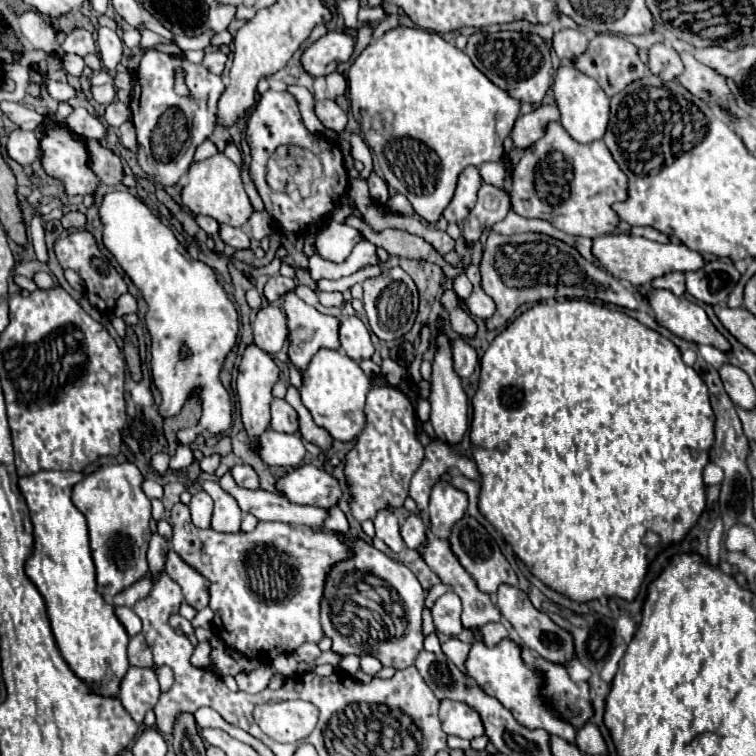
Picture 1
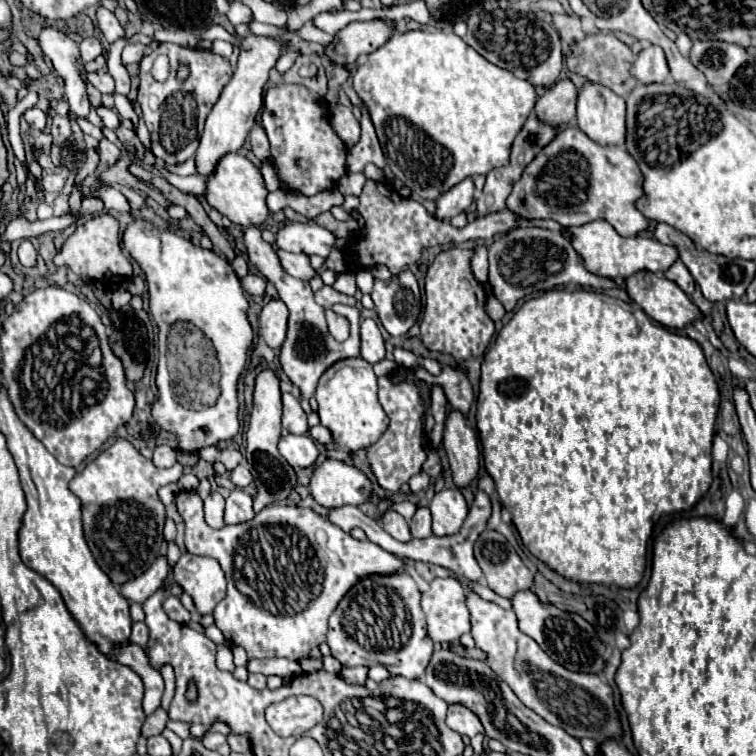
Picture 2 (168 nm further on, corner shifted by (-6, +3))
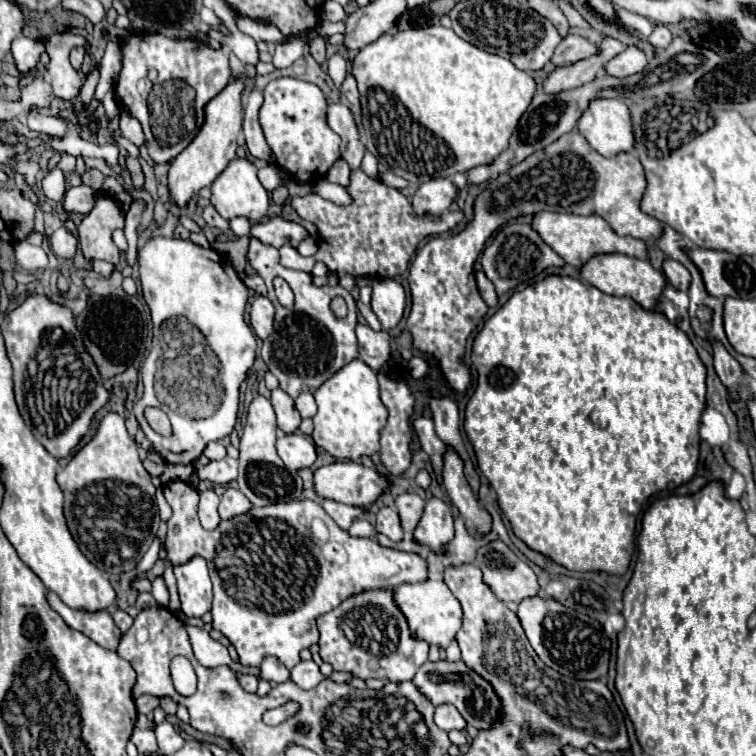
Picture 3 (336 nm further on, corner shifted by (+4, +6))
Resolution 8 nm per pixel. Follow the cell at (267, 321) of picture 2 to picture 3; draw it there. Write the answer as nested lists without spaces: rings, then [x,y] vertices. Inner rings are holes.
[[[257,296],[251,304],[251,328],[259,340],[265,340],[273,330],[273,314],[275,308],[267,296]]]

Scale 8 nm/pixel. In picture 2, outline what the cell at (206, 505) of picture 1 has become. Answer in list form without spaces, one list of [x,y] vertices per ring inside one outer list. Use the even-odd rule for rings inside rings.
[[[213,491],[205,499],[205,521],[207,521],[209,527],[221,529],[225,525],[225,521],[223,521],[223,509],[225,509],[225,499],[217,491]]]

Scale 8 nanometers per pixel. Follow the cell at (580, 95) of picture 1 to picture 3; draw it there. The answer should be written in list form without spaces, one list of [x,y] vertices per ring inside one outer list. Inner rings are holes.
[[[617,98],[591,100],[579,118],[577,130],[587,138],[591,148],[603,156],[615,156],[633,148],[629,108]]]

